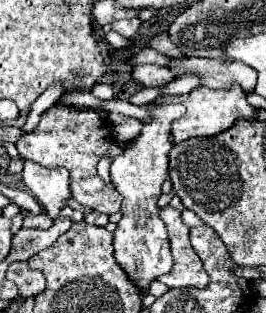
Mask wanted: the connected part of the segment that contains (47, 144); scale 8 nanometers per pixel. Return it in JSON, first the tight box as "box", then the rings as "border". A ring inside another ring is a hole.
{"box":[16,106,122,214],"border":[[[52,106],[42,114],[36,130],[24,134],[16,142],[16,146],[18,146],[18,152],[22,158],[32,160],[44,168],[54,168],[54,166],[68,168],[72,198],[78,200],[84,208],[92,208],[102,214],[114,214],[120,210],[122,196],[116,192],[114,186],[104,184],[96,172],[98,160],[106,152],[116,150],[114,136],[110,132],[108,122],[102,112],[92,110],[92,108],[78,110],[78,108],[68,108],[68,106]]]}

